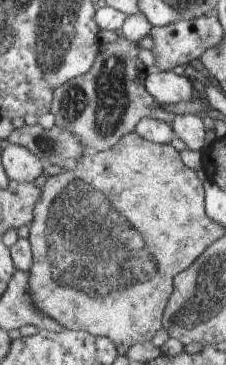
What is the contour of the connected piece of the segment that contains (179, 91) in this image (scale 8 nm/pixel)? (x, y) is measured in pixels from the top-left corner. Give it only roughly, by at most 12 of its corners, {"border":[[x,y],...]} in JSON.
{"border":[[149,70],[146,84],[158,103],[190,101],[191,80],[178,71]]}

